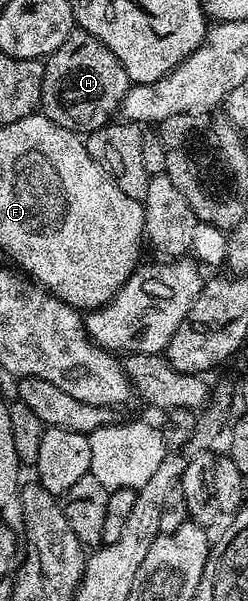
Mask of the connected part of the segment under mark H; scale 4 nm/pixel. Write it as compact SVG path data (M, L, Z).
M77 29L44 62L44 79L39 109L54 124L70 128L81 136L87 136L93 130L109 125L113 121L112 113L121 109L130 83L126 68L94 36Z

